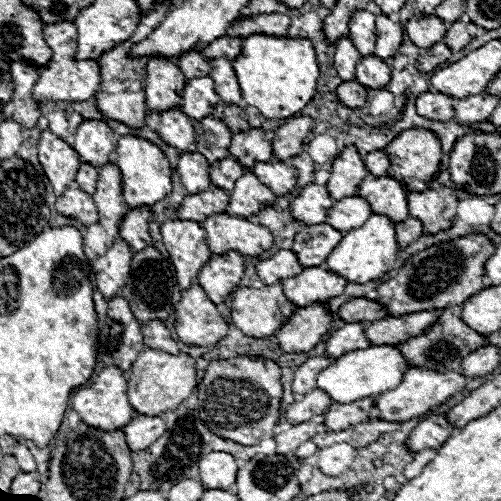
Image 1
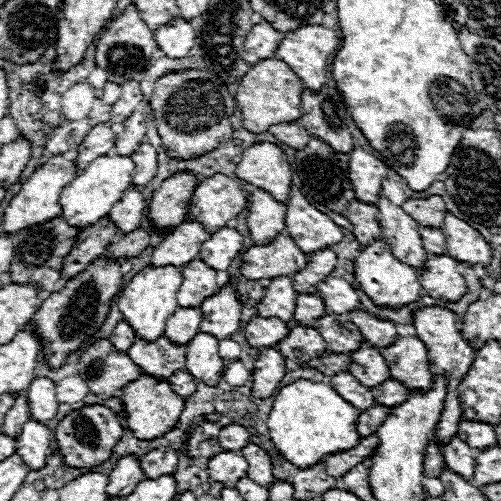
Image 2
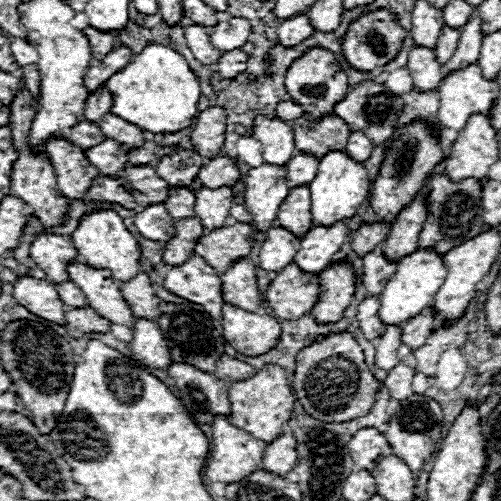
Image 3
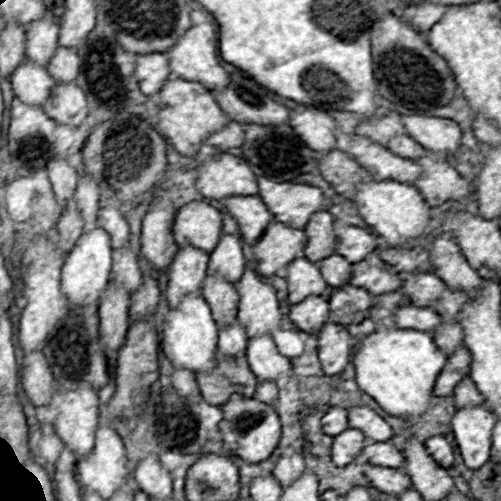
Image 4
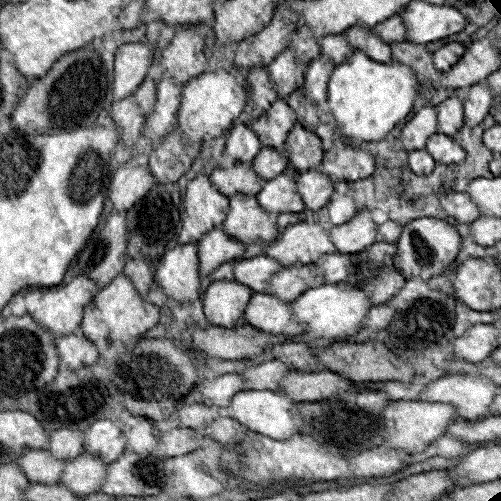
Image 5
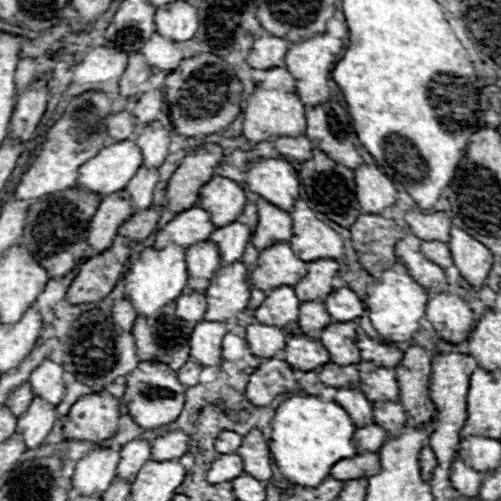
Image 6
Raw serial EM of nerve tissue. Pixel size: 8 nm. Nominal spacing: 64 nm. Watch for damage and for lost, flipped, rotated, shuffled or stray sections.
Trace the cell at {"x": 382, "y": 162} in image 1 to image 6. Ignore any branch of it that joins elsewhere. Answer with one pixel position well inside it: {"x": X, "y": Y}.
{"x": 189, "y": 376}

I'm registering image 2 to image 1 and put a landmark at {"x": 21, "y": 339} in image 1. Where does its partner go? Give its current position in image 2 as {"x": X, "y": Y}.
{"x": 410, "y": 64}

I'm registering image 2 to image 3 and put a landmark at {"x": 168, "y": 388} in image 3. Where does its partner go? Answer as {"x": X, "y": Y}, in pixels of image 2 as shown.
{"x": 359, "y": 133}

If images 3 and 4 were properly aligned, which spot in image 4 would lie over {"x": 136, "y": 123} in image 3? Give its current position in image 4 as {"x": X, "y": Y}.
{"x": 404, "y": 328}

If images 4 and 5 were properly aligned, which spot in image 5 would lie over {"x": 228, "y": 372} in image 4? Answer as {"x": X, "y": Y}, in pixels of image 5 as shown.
{"x": 372, "y": 270}

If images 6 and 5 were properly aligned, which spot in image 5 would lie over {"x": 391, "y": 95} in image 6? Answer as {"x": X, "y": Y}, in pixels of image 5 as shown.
{"x": 43, "y": 222}

